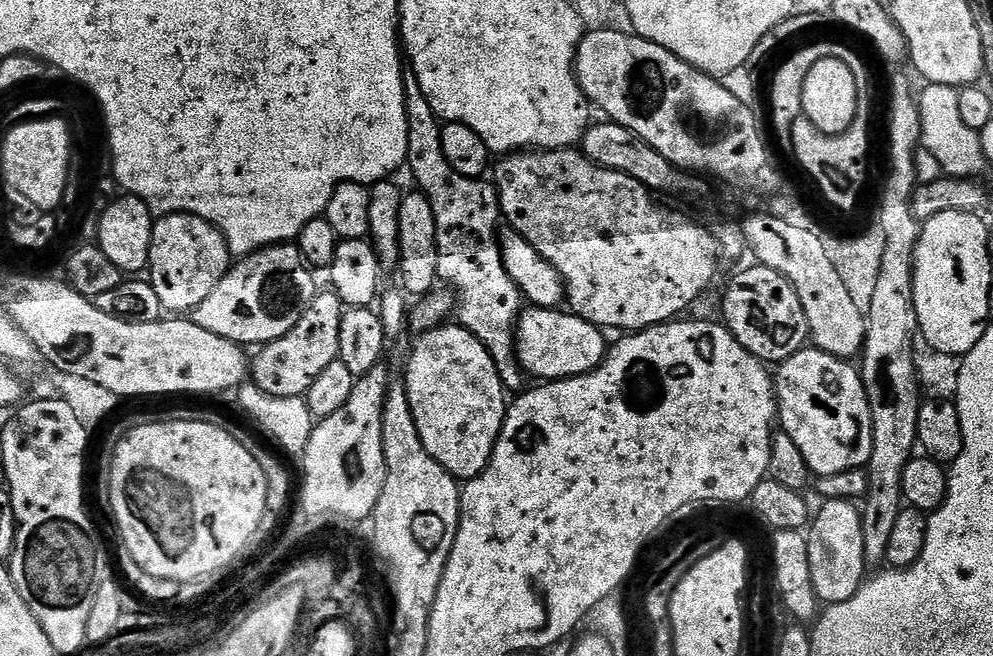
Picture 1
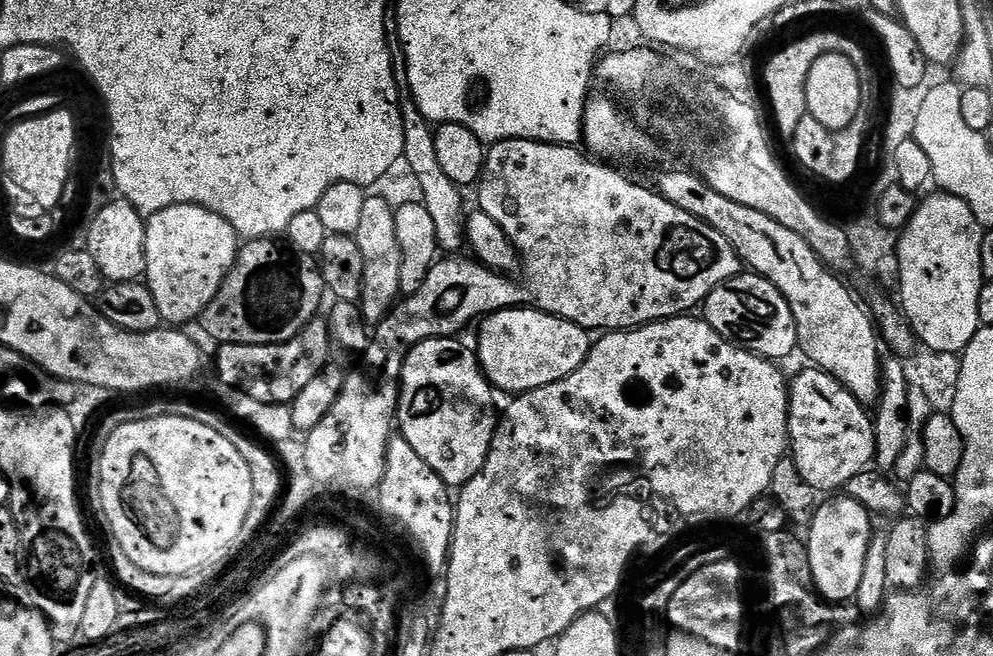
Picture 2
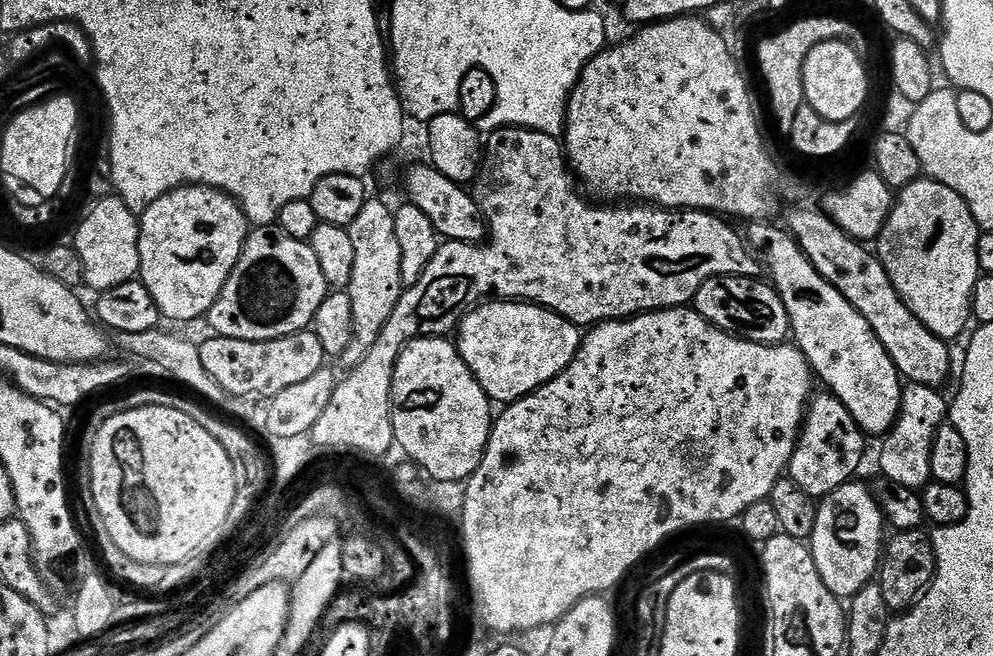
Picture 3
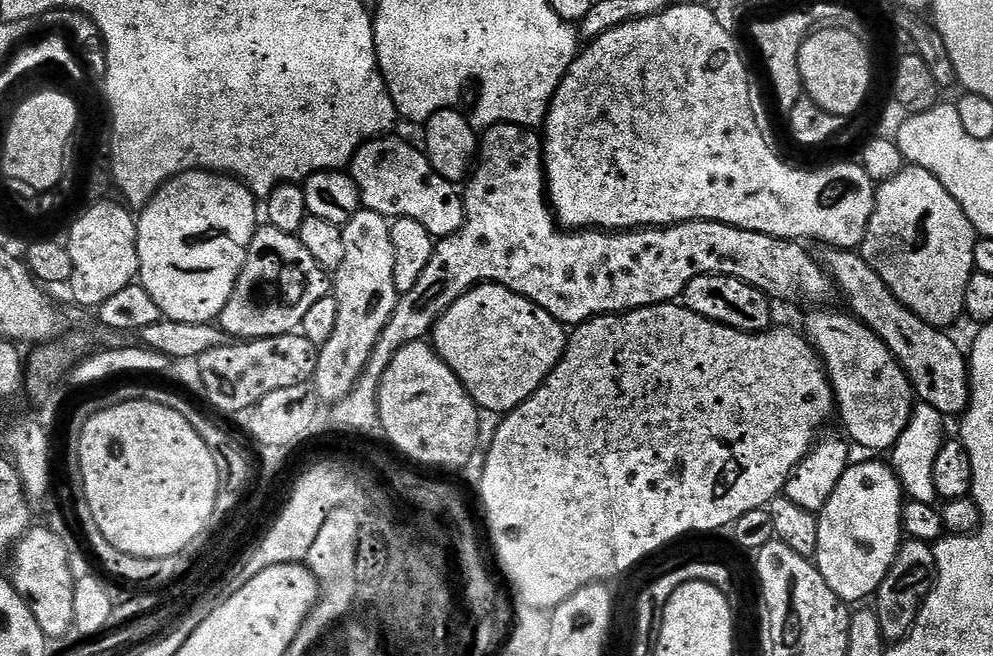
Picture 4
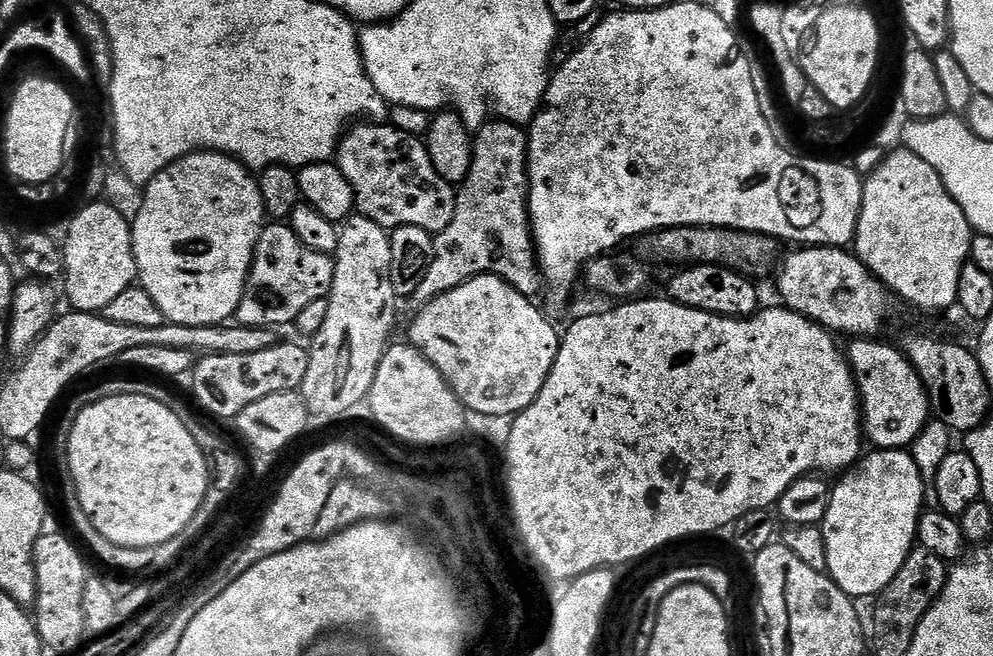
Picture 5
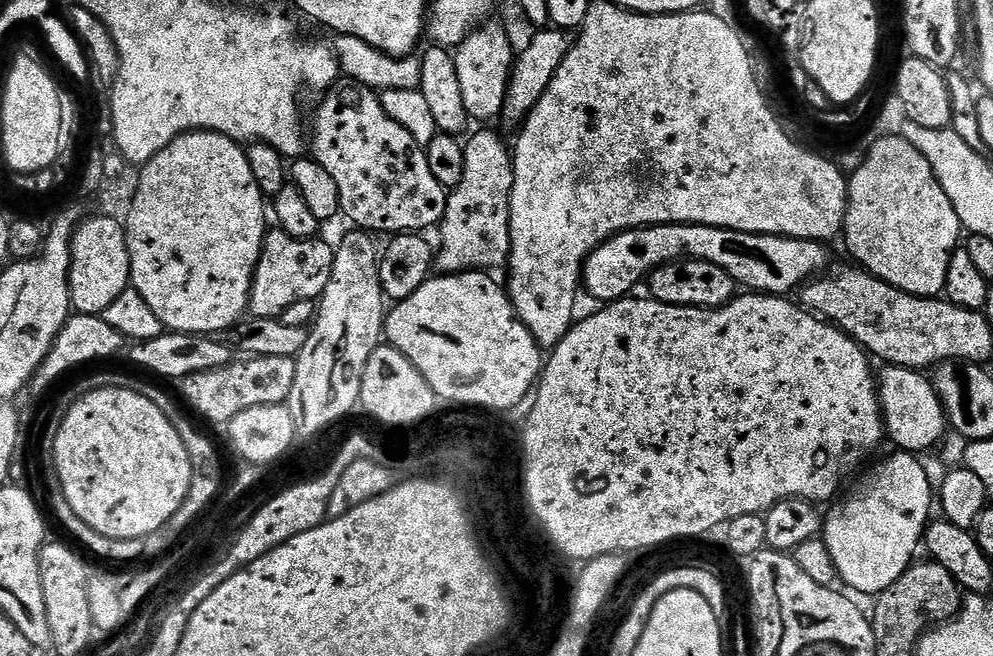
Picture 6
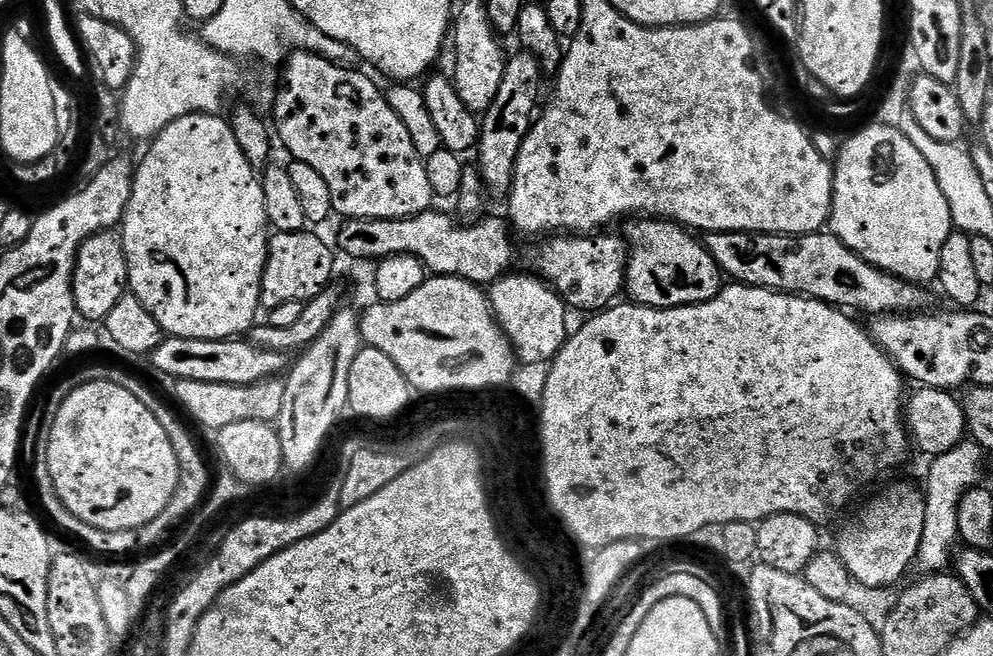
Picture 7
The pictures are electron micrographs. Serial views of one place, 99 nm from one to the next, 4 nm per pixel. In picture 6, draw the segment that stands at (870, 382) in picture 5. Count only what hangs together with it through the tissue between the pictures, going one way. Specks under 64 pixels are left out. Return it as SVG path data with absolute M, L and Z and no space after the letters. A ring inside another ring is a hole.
M888 366L878 376L880 410L884 418L884 430L889 441L896 443L901 452L925 454L943 441L950 425L944 415L944 407L936 393L935 383L928 380L923 371L914 368Z

